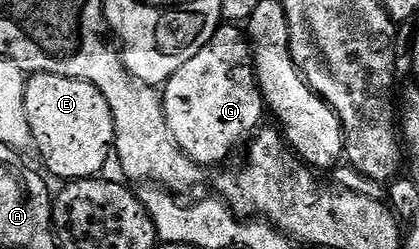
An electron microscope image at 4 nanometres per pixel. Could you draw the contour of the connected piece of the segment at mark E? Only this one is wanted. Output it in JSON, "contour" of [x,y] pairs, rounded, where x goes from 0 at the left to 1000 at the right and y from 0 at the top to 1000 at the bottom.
{"contour":[[[115,293],[72,297],[62,333],[60,478],[69,478],[74,562],[103,627],[105,671],[150,735],[234,715],[274,574],[274,482],[251,382],[222,333]]]}

